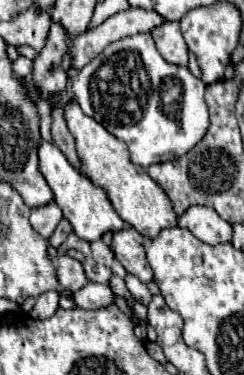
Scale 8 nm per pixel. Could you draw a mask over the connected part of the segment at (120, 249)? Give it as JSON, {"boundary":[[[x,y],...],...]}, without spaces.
{"boundary":[[[121,229],[113,233],[111,249],[115,253],[115,259],[127,269],[127,273],[139,277],[143,283],[149,283],[153,279],[153,271],[147,263],[143,241],[143,235],[135,229]]]}

